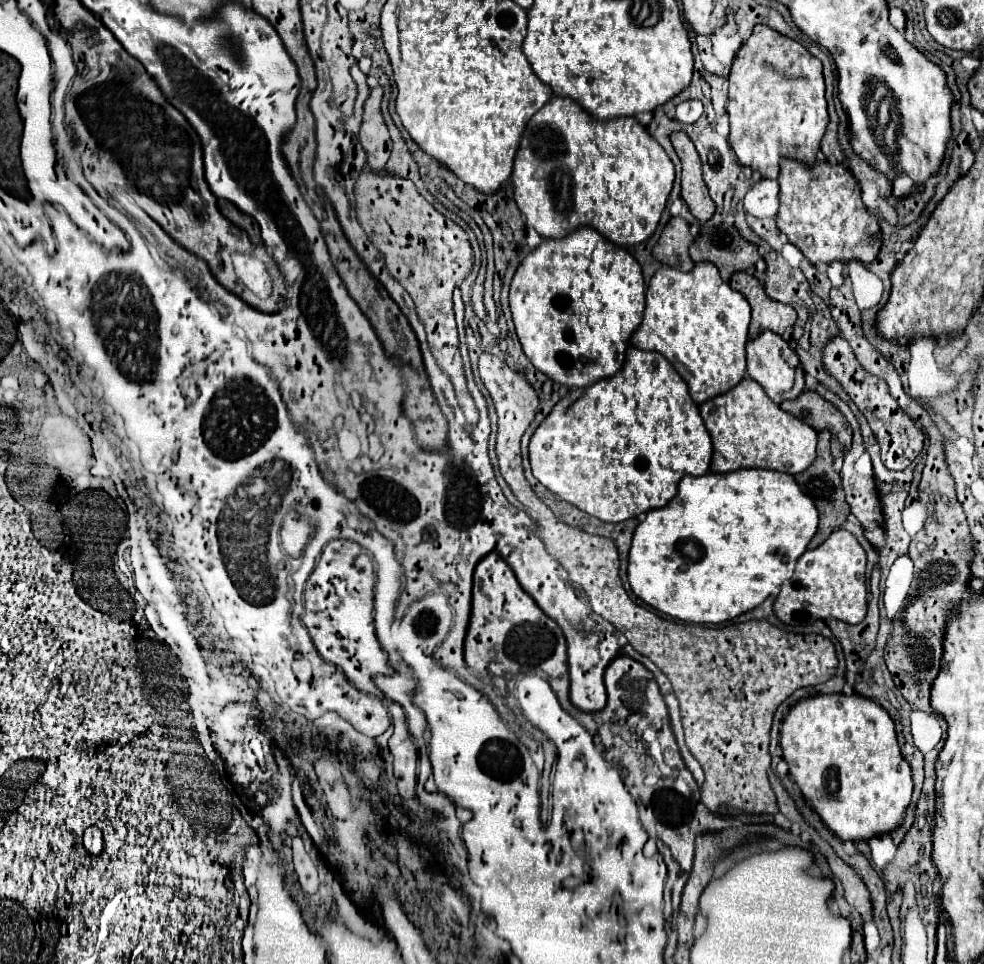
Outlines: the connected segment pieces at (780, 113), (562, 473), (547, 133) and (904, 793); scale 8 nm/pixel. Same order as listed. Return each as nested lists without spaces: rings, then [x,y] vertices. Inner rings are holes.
[[[763,24],[755,26],[733,60],[727,112],[731,118],[729,144],[741,166],[759,172],[763,178],[777,178],[781,158],[799,160],[807,166],[815,164],[829,124],[821,60],[777,30]]]
[[[629,348],[619,374],[599,380],[589,388],[571,390],[559,406],[541,422],[529,442],[533,476],[561,500],[603,522],[625,522],[653,508],[663,508],[675,494],[683,476],[703,476],[709,472],[713,456],[711,436],[699,416],[699,406],[691,400],[683,378],[659,356]]]
[[[553,96],[553,100],[549,100],[527,124],[525,132],[523,132],[523,138],[521,138],[521,148],[517,152],[517,158],[515,158],[515,168],[513,168],[513,176],[511,176],[511,182],[513,182],[513,188],[515,188],[515,202],[527,222],[527,226],[535,228],[543,238],[565,238],[569,236],[573,230],[581,228],[581,226],[587,226],[587,228],[593,228],[597,230],[601,236],[607,236],[607,240],[611,240],[613,244],[617,246],[635,246],[635,244],[641,244],[645,242],[657,228],[659,220],[661,220],[661,214],[665,210],[665,204],[667,204],[667,198],[671,194],[671,188],[673,188],[673,180],[675,180],[675,168],[673,168],[673,162],[669,160],[669,156],[665,154],[665,150],[651,138],[651,134],[647,132],[645,126],[641,126],[635,118],[615,118],[615,120],[607,120],[607,122],[601,122],[601,120],[593,120],[587,112],[583,112],[583,108],[579,108],[579,104],[567,100],[567,98],[559,98],[559,96]]]
[[[819,694],[797,702],[781,726],[783,760],[789,764],[789,774],[797,782],[807,804],[821,816],[823,824],[843,842],[869,840],[889,834],[903,824],[905,810],[911,802],[913,780],[911,768],[901,756],[895,724],[889,714],[873,700],[859,694]]]

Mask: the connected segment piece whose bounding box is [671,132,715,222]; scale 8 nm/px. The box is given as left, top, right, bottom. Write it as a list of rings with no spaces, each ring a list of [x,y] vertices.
[[[673,132],[671,142],[675,146],[677,156],[681,158],[681,164],[683,164],[681,198],[699,222],[707,222],[715,214],[715,204],[713,204],[709,190],[701,176],[699,154],[697,154],[691,138],[685,132]]]

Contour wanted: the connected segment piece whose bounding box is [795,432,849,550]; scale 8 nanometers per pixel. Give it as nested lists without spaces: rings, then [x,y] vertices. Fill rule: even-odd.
[[[819,432],[819,446],[817,446],[817,460],[811,468],[807,468],[807,472],[801,472],[799,476],[795,476],[799,488],[815,502],[817,510],[819,510],[819,530],[815,534],[815,538],[811,540],[809,548],[817,548],[819,544],[823,544],[831,532],[839,530],[847,516],[849,516],[849,504],[845,502],[845,494],[843,494],[843,488],[841,488],[841,476],[839,472],[835,472],[833,468],[833,456],[831,456],[831,446],[829,446],[829,440],[831,440],[831,434],[829,432]]]

